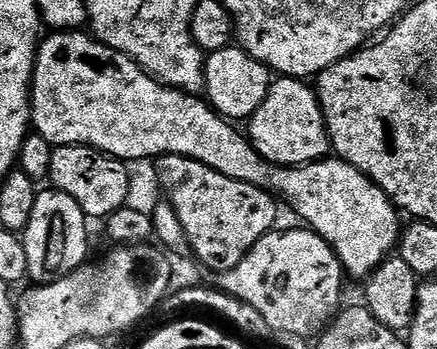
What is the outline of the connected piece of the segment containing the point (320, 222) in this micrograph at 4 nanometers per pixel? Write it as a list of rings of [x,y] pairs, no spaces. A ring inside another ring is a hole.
[[[53,31],[48,36],[37,47],[29,104],[32,128],[54,147],[88,145],[91,149],[108,153],[109,156],[126,163],[145,161],[148,157],[164,157],[166,153],[190,157],[219,171],[219,175],[227,175],[227,179],[239,179],[243,183],[251,183],[260,189],[272,191],[305,220],[302,222],[309,229],[333,248],[344,272],[350,278],[368,278],[369,274],[375,272],[398,248],[403,221],[400,221],[402,218],[397,206],[371,178],[351,167],[346,161],[326,159],[313,161],[309,165],[275,166],[261,158],[259,151],[255,151],[255,147],[250,145],[248,136],[242,130],[240,133],[237,130],[240,128],[234,122],[218,117],[208,100],[165,85],[127,55],[107,47],[88,32]]]

